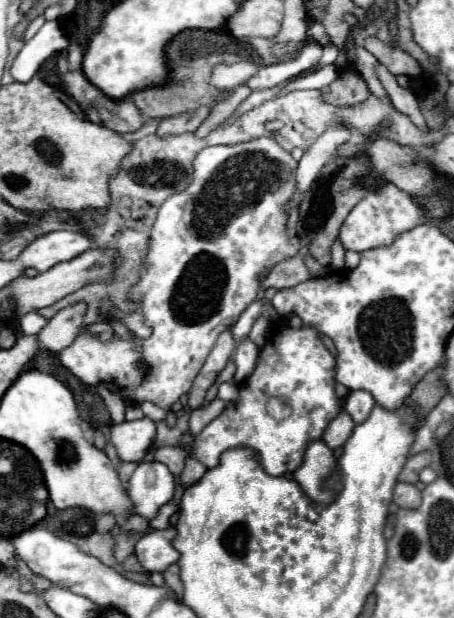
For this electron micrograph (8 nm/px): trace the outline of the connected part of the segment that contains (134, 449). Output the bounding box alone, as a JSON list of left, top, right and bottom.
[110,418,156,462]

